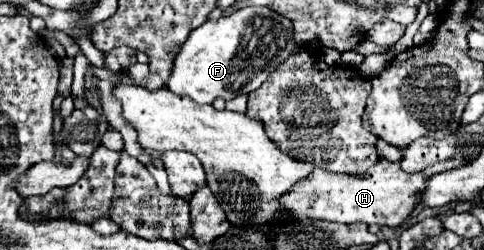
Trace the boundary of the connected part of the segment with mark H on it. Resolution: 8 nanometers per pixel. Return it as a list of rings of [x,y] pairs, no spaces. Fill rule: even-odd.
[[[455,154],[453,160],[445,164],[433,164],[425,172],[407,174],[399,168],[399,164],[391,164],[387,160],[379,160],[369,168],[365,176],[349,176],[335,174],[323,168],[315,168],[313,174],[297,182],[289,194],[281,196],[281,208],[287,216],[305,216],[311,220],[327,220],[327,222],[365,222],[365,224],[381,224],[381,226],[399,226],[411,214],[411,210],[419,202],[419,192],[425,186],[423,182],[437,172],[445,172],[451,168],[463,166],[463,156]]]

